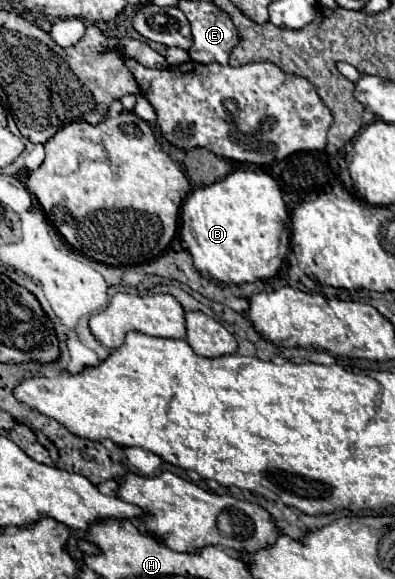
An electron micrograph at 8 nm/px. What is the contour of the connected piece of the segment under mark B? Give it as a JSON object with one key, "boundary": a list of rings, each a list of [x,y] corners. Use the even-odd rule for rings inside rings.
{"boundary":[[[238,169],[218,183],[194,189],[182,205],[180,235],[188,245],[194,267],[206,279],[216,279],[226,285],[254,283],[278,275],[290,244],[290,215],[284,205],[283,191],[266,172]]]}

